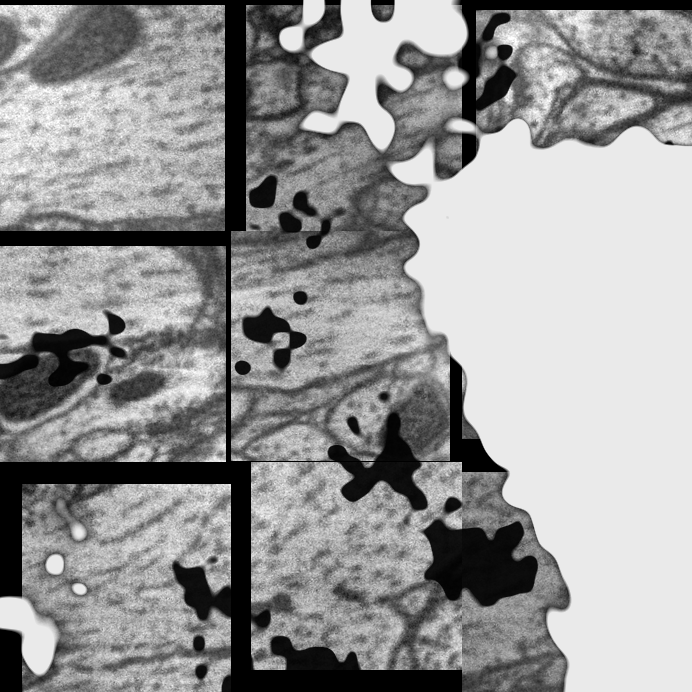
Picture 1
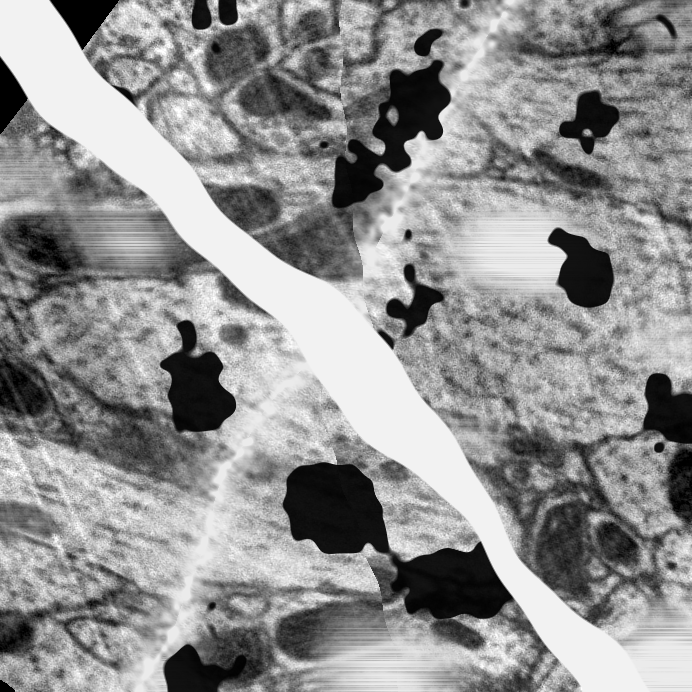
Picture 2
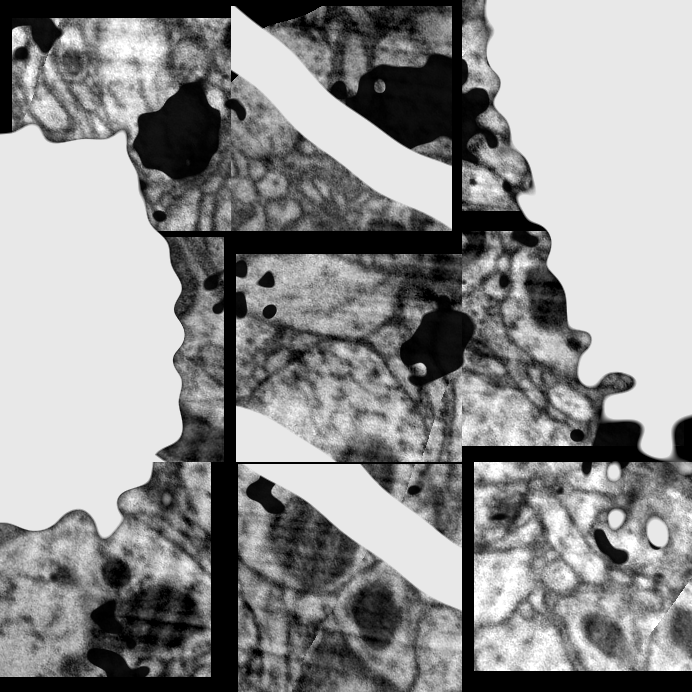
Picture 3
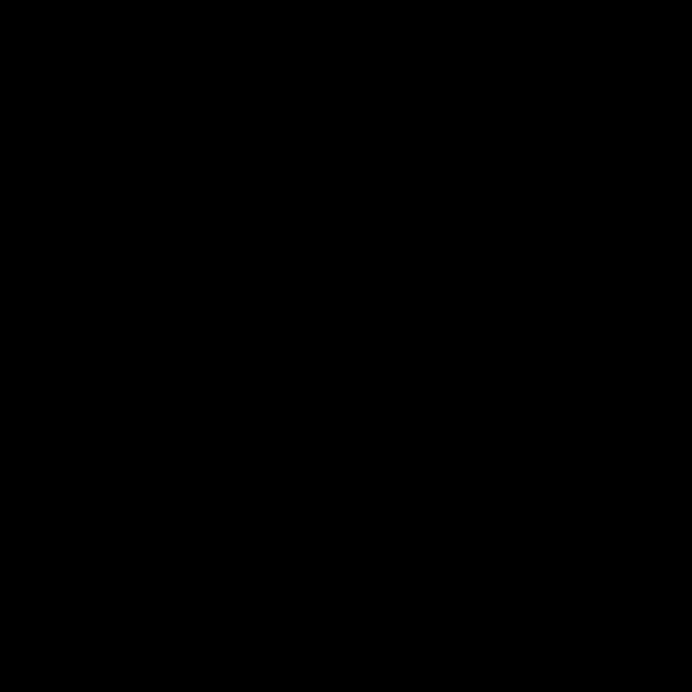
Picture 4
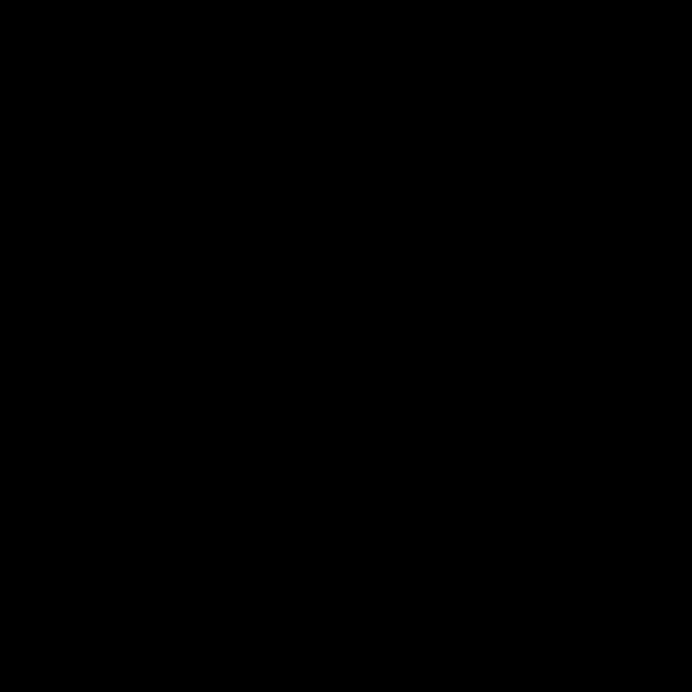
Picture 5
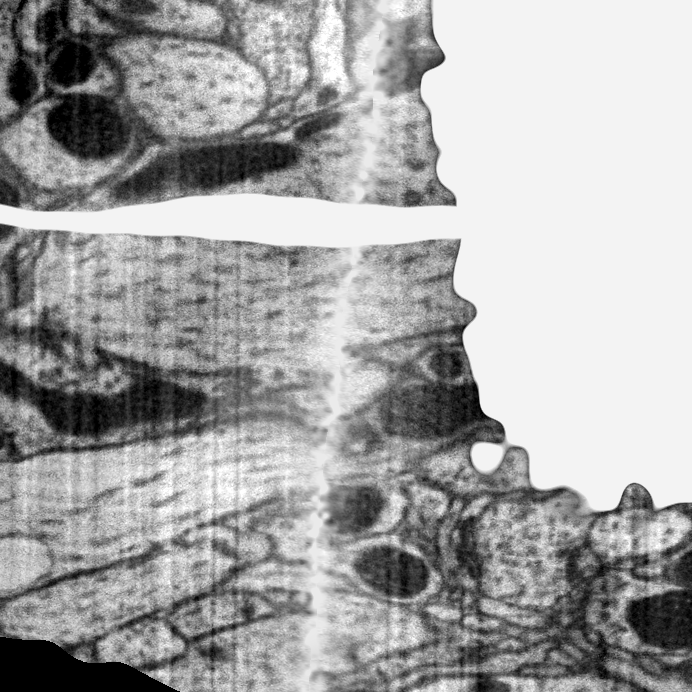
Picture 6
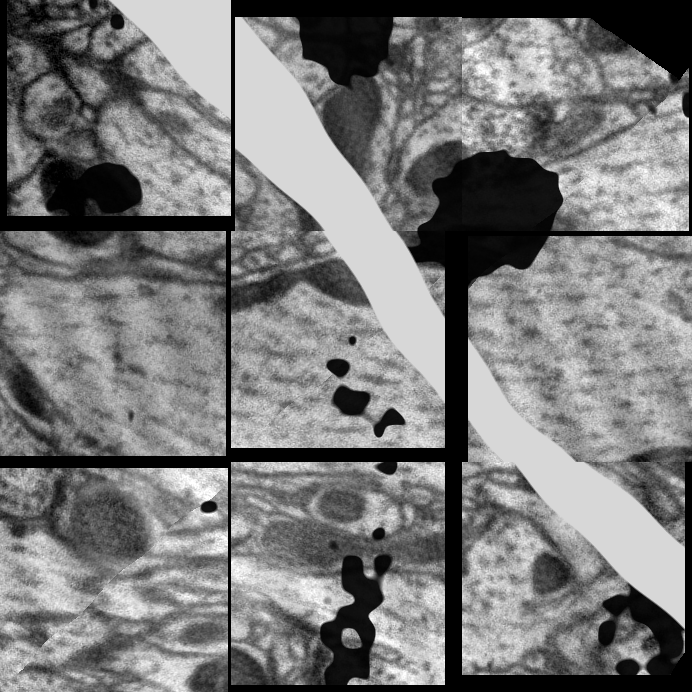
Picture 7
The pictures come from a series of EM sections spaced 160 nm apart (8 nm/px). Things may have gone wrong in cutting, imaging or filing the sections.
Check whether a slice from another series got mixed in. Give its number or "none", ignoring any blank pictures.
3

